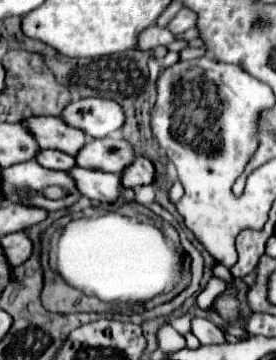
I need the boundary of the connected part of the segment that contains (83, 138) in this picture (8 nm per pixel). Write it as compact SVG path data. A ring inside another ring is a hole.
M40 116L40 118L28 118L24 124L36 136L40 148L54 148L74 156L78 154L78 150L82 150L82 144L88 142L88 136L82 134L82 130L66 126L62 118Z

